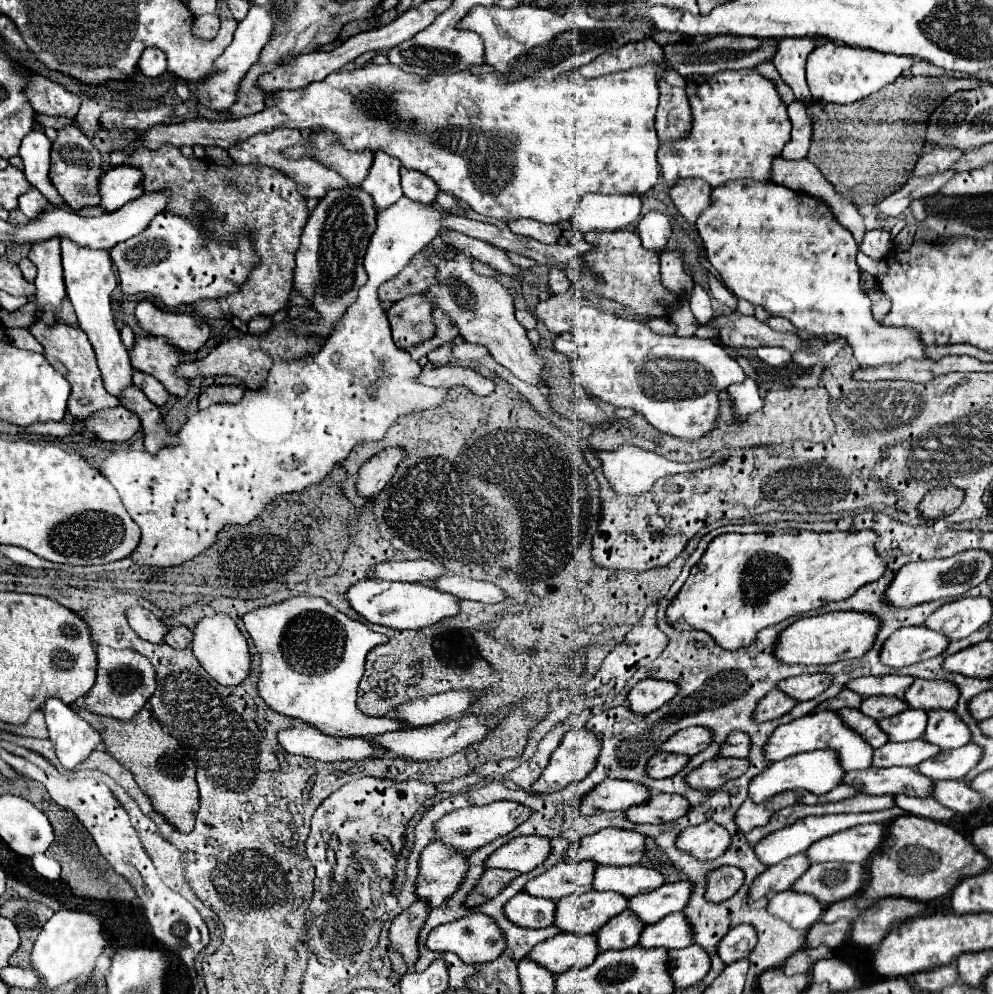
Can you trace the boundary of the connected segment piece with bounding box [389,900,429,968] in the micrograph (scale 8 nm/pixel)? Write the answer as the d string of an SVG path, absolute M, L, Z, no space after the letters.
M419 900L411 904L407 910L403 910L389 928L389 942L395 952L401 954L407 968L417 962L417 936L421 930L421 924L425 924L425 916L429 914L429 906L425 900Z

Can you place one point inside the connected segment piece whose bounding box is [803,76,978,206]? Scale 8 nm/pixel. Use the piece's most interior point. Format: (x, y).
(868, 149)

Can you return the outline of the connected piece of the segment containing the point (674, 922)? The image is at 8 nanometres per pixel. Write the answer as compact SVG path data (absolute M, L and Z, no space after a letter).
M673 912L665 916L665 920L659 920L657 924L649 924L649 928L643 928L637 944L643 948L675 950L693 944L693 934L685 916L681 912Z

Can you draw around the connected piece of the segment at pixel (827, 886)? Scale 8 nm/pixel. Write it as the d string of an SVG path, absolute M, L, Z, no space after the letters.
M813 864L793 886L793 892L809 894L821 900L823 906L833 902L851 898L857 894L863 882L863 866L861 864Z

